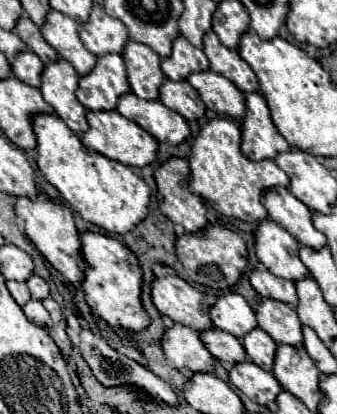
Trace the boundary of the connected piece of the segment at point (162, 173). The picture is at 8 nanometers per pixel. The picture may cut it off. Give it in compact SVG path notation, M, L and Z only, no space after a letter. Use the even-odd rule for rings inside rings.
M170 158L154 172L158 184L158 204L164 216L180 224L188 234L200 232L208 226L206 204L190 192L190 166L182 158Z

